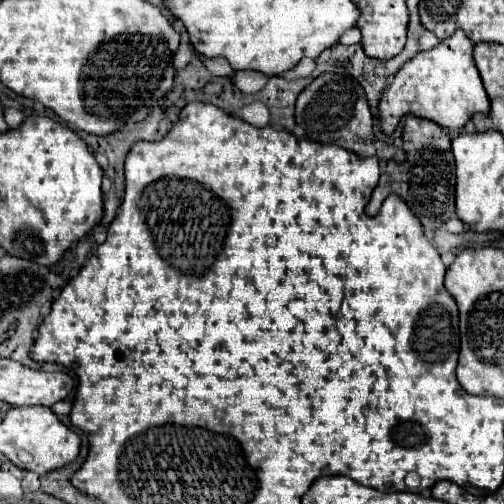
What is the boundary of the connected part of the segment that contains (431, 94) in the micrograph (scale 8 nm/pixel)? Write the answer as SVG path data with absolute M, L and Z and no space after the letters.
M458 29L452 37L442 39L434 49L420 51L416 57L412 57L408 63L404 63L404 67L394 75L392 83L386 87L386 91L382 93L382 99L380 99L380 125L382 125L382 131L386 135L392 135L394 129L398 127L400 119L408 113L418 115L422 119L430 119L430 121L446 127L446 129L462 129L464 123L474 113L484 113L484 115L490 113L490 101L488 101L488 95L484 93L484 85L482 85L480 73L476 69L472 51L474 51L474 43L470 43L466 33L462 29Z

